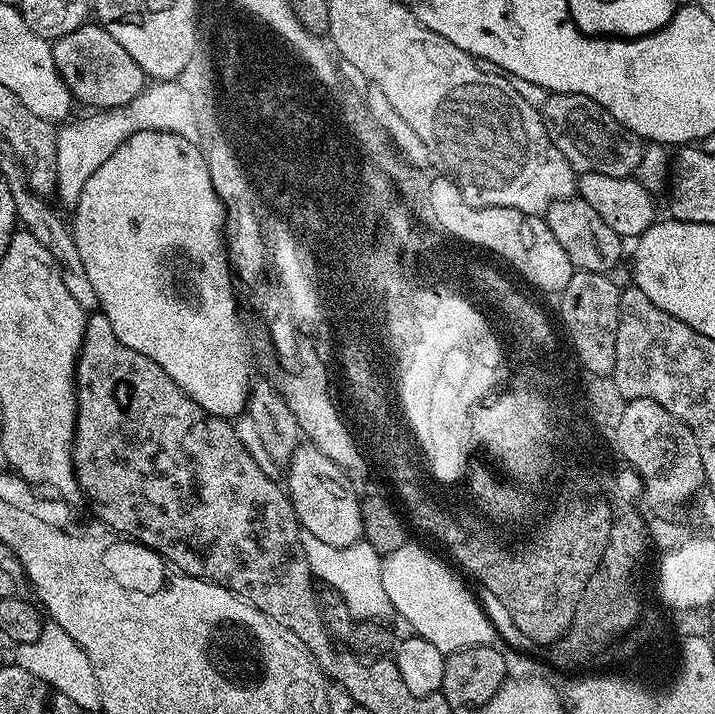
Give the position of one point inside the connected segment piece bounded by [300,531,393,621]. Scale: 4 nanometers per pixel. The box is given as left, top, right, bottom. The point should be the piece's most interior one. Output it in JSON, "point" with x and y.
{"point":[355,572]}

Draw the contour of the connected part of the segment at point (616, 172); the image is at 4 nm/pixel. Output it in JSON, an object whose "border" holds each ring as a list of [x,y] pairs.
{"border":[[[553,92],[542,109],[548,140],[558,146],[562,158],[570,162],[577,173],[593,172],[610,178],[632,176],[639,169],[645,141],[625,130],[594,98],[569,92]]]}

